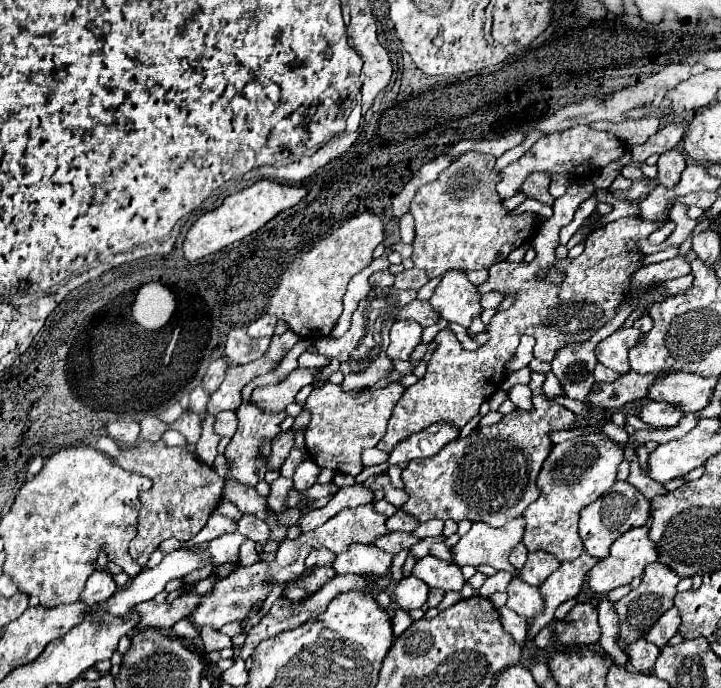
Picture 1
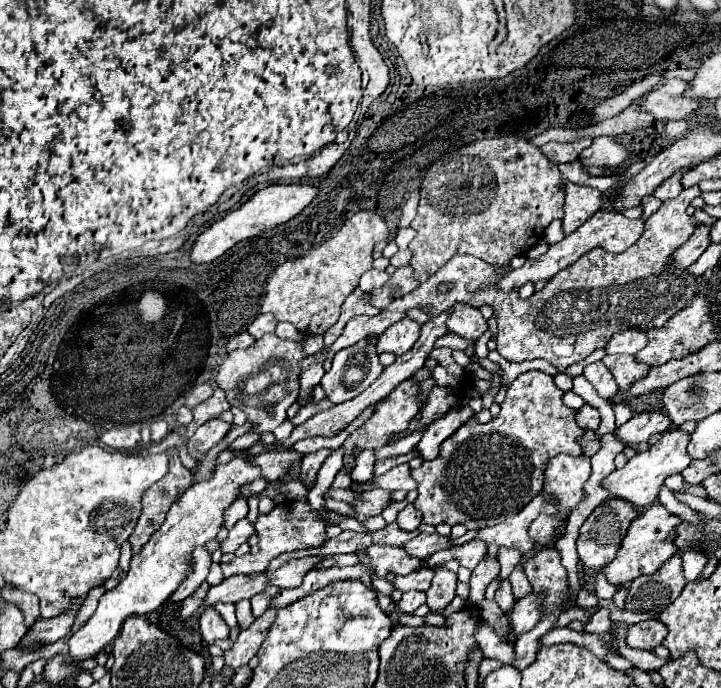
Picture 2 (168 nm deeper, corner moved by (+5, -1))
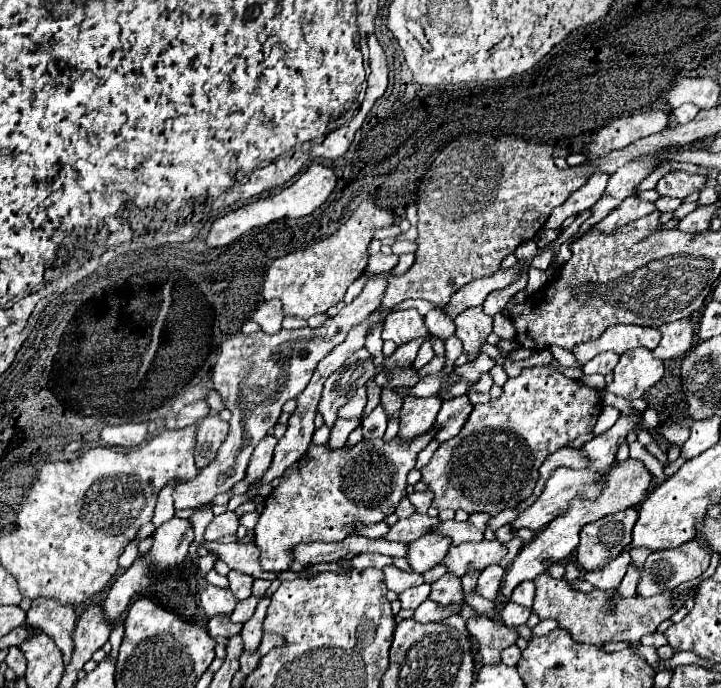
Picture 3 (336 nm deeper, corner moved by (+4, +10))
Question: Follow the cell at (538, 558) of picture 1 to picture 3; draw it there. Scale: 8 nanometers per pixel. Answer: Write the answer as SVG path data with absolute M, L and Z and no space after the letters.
M549 573L539 575L533 583L537 587L533 611L539 615L539 619L555 619L561 629L571 633L573 641L597 647L611 641L627 641L631 645L637 645L639 639L647 633L653 633L661 621L671 619L671 615L675 613L673 597L681 597L681 593L673 595L673 591L665 591L647 599L641 595L625 599L617 589L595 589L591 593L581 593L571 589L563 579L553 579Z

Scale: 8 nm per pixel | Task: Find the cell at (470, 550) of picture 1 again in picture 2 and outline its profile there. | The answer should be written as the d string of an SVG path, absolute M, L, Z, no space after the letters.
M536 496L530 504L526 504L516 516L512 516L510 520L496 524L492 528L482 528L476 534L476 540L482 540L486 544L496 544L496 546L504 546L504 548L514 548L518 552L530 552L534 548L532 538L528 536L528 526L530 522L540 514L554 514L556 508L552 504L548 504L542 496Z

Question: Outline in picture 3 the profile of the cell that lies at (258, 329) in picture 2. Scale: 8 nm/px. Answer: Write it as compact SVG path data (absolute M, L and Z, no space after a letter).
M273 299L273 301L261 303L261 307L257 307L253 311L251 319L257 321L265 333L277 333L277 331L281 331L281 321L283 321L281 301Z

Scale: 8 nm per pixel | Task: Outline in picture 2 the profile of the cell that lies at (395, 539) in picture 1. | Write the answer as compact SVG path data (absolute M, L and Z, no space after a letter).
M418 534L416 538L408 540L408 544L404 544L402 548L410 554L410 556L416 556L416 558L426 558L442 548L448 548L448 540L446 536L438 536L438 534Z

